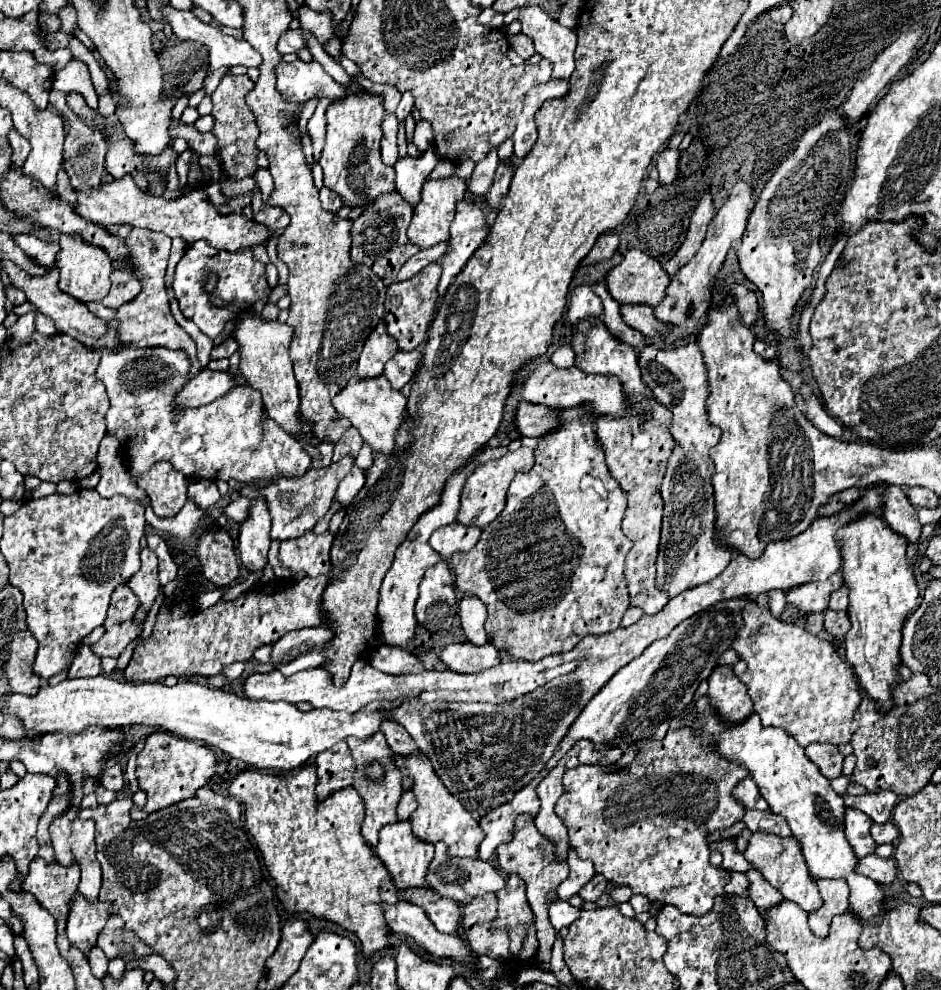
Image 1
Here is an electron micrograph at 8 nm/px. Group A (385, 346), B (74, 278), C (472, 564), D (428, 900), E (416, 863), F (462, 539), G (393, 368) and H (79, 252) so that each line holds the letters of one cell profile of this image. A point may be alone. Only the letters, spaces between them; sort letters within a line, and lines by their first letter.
A
B H
C
D
E
F
G

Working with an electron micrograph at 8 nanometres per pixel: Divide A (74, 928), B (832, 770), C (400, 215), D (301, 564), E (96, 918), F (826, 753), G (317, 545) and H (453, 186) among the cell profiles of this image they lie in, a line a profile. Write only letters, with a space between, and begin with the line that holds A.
A E
B F
C
D G
H

